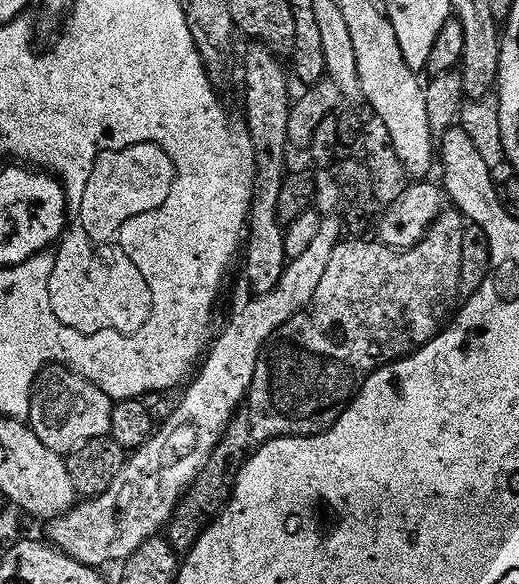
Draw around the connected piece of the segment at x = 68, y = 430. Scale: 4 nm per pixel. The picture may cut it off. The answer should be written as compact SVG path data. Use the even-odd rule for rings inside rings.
M48 364L37 376L31 393L31 431L53 452L66 455L88 442L90 438L103 438L111 433L111 407L113 400L95 382L78 374L70 366Z

